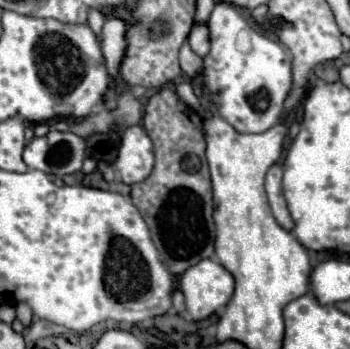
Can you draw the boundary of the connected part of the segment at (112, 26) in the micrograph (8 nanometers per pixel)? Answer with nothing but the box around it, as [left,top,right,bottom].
[100,17,128,79]

